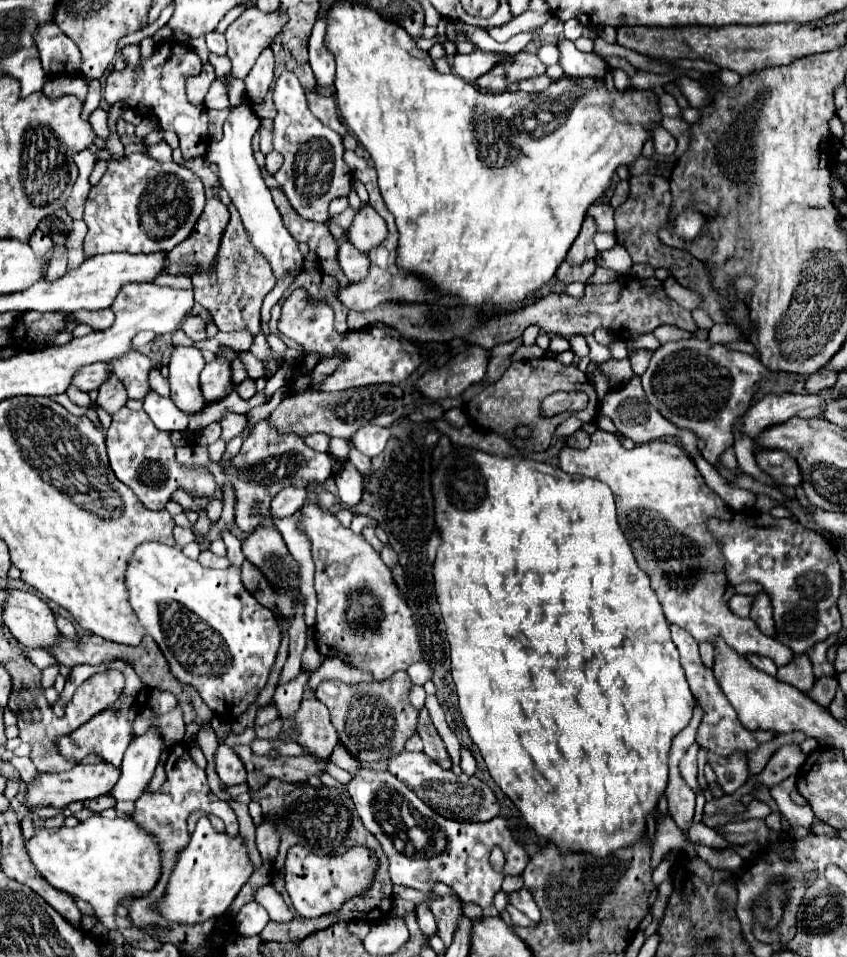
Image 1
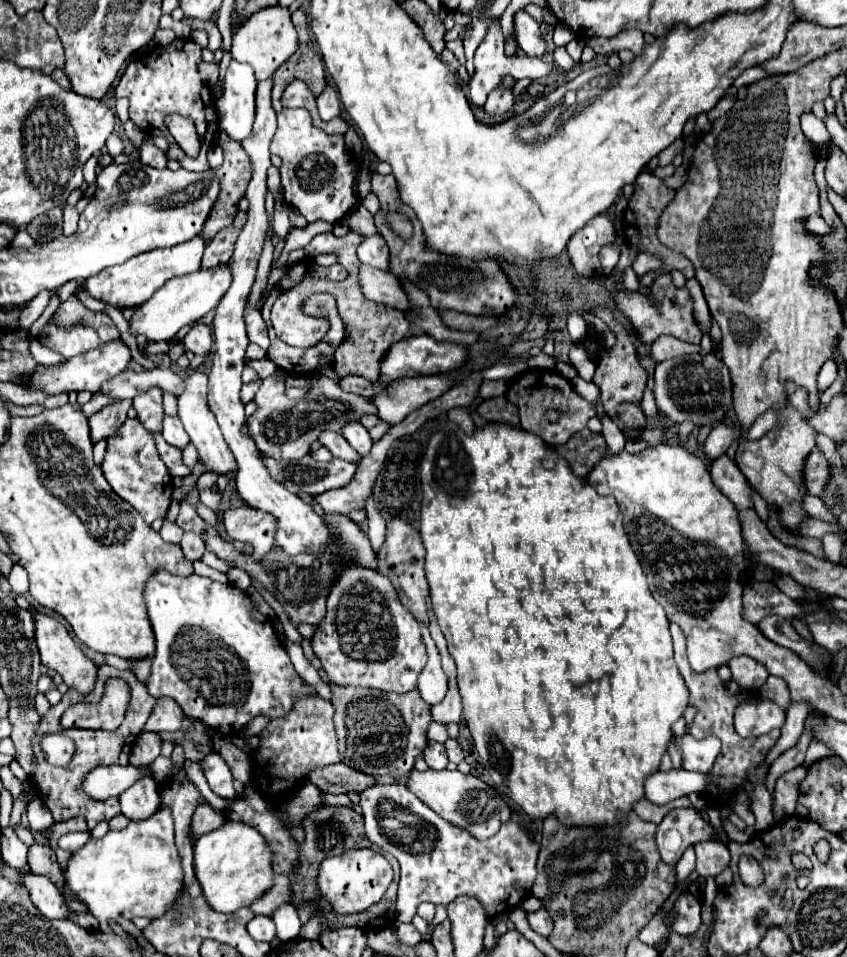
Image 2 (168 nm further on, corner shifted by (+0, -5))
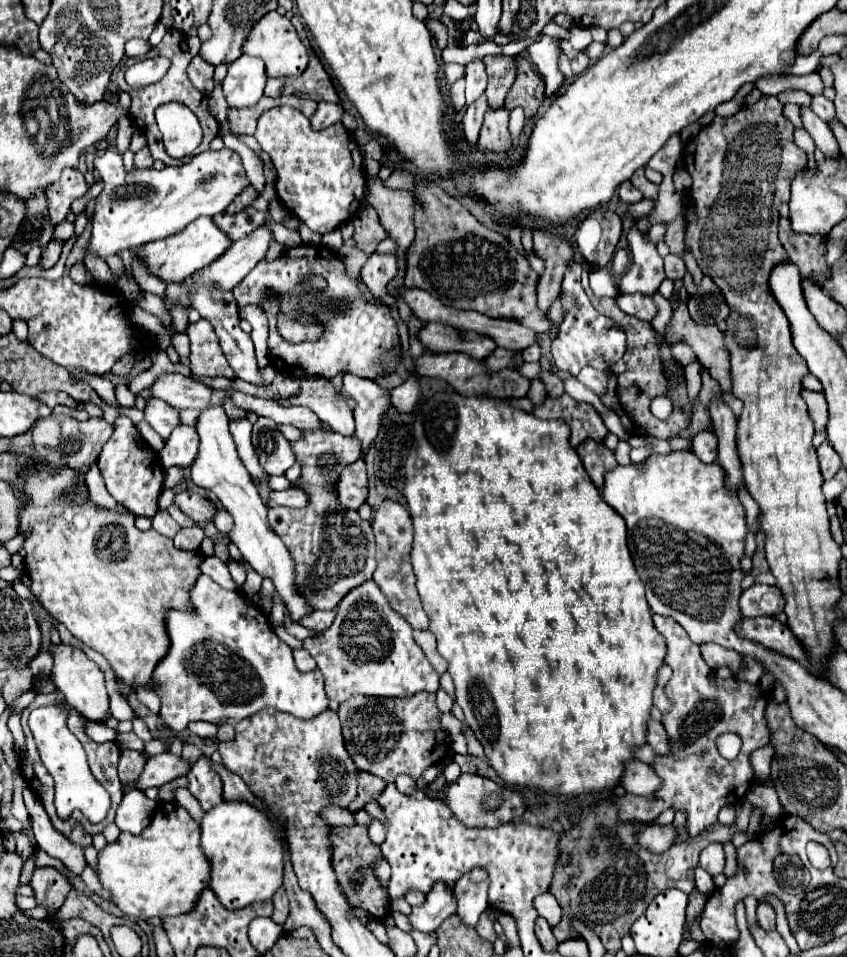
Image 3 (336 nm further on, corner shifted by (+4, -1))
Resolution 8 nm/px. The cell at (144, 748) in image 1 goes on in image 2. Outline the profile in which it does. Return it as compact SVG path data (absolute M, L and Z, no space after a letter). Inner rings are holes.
M143 775L135 785L131 785L127 791L119 795L121 811L131 819L147 819L159 809L159 793L157 783L151 775Z

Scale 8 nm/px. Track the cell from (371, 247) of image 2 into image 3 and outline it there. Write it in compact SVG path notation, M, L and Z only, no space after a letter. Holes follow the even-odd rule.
M373 253L369 261L361 269L361 281L367 285L367 289L373 293L375 299L379 299L383 305L395 305L395 299L387 293L387 283L397 273L397 261L395 255L379 255Z

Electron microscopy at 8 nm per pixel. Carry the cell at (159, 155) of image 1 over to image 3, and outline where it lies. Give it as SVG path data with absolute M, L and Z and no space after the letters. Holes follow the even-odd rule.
M143 147L139 153L135 153L135 167L137 167L137 169L153 167L153 157L151 157L149 147Z

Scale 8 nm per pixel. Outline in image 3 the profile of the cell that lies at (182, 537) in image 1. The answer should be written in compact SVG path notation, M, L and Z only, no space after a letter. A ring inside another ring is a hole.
M157 511L155 517L151 519L151 525L153 525L153 529L155 529L157 533L161 533L161 535L165 535L165 537L169 537L169 539L173 539L173 537L177 535L177 531L181 529L181 527L171 519L171 515L167 515L165 511Z

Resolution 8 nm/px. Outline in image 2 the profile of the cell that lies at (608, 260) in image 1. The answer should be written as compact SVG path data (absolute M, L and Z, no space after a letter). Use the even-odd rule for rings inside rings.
M641 253L641 255L637 255L635 261L633 261L633 271L637 273L637 277L641 277L643 273L647 273L647 271L651 271L651 269L659 269L661 265L663 265L663 263L661 263L659 257Z

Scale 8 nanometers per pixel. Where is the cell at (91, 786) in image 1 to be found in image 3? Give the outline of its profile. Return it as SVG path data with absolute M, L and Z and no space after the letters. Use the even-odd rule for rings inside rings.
M161 753L155 757L149 757L145 763L143 773L139 775L139 789L145 791L147 787L163 787L165 783L171 783L183 775L187 775L191 765L173 753Z

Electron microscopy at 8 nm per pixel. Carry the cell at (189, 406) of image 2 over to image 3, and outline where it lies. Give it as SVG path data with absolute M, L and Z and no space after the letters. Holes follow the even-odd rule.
M213 407L213 409L203 409L199 423L197 423L197 433L201 437L199 453L195 463L191 465L191 479L195 485L213 491L217 499L223 503L225 511L231 513L233 517L233 529L227 533L227 537L239 547L243 559L261 575L269 577L275 585L275 591L283 599L293 623L299 623L305 615L313 613L313 607L309 607L307 599L299 593L295 587L295 561L281 541L281 537L271 529L267 521L267 507L263 499L259 497L257 487L251 481L251 475L247 473L245 465L241 463L231 431L229 431L229 417L225 415L223 407Z

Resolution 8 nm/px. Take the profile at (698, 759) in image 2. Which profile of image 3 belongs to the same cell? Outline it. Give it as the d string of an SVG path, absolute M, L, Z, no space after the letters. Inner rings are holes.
M649 719L647 721L647 743L657 751L657 753L667 753L667 735L665 735L665 729L659 721L655 719Z

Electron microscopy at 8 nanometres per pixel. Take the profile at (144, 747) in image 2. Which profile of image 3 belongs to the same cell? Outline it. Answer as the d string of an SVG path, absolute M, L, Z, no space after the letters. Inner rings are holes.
M125 749L119 759L119 779L125 789L135 789L135 783L143 771L145 757L139 751Z

